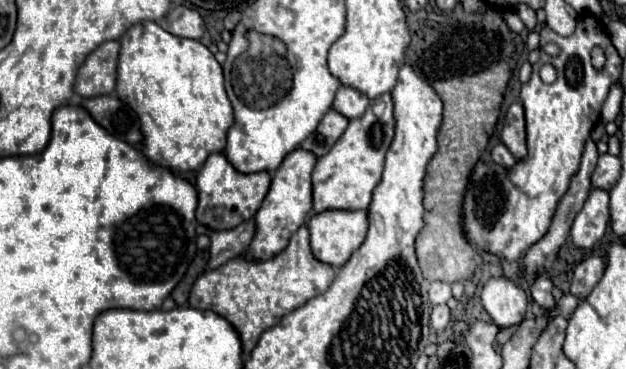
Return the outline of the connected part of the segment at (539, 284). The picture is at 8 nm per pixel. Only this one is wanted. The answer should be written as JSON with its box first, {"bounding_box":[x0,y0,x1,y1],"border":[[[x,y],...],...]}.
{"bounding_box":[531,276,555,308],"border":[[[535,276],[533,284],[531,284],[531,296],[537,304],[541,304],[543,308],[553,308],[555,306],[555,298],[551,294],[553,290],[553,282],[547,276]]]}

